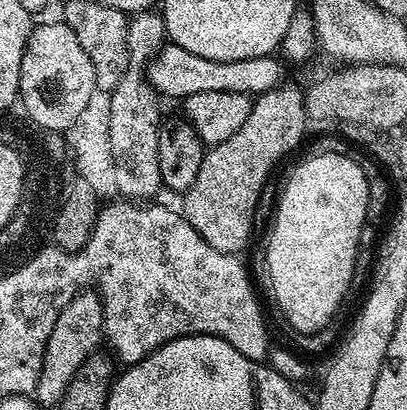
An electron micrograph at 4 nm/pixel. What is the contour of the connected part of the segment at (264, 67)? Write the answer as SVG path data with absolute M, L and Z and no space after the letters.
M167 43L153 57L147 66L147 76L158 94L184 99L199 95L199 91L235 91L258 95L271 91L282 84L286 66L276 56L256 57L255 59L203 59L203 55L194 55L184 47Z

